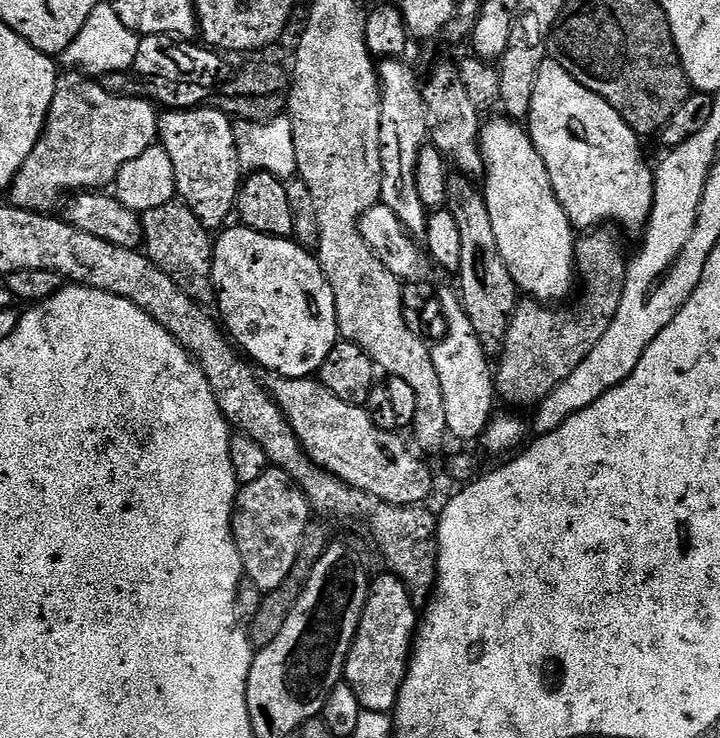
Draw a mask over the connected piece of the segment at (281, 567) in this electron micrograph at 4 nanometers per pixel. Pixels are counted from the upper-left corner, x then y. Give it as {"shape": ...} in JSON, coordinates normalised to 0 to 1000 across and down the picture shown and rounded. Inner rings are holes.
{"shape":[[[375,631],[364,642],[364,648],[353,648],[353,653],[338,657],[328,668],[328,683],[322,687],[322,728],[331,740],[331,751],[333,760],[339,768],[339,780],[350,785],[350,791],[356,797],[363,797],[363,804],[371,805],[379,802],[386,794],[392,794],[392,789],[397,789],[397,783],[403,778],[403,772],[408,772],[408,762],[414,756],[414,745],[419,740],[419,729],[425,724],[425,713],[431,709],[431,684],[428,676],[422,673],[422,667],[403,648],[403,642],[397,642],[390,634]]]}

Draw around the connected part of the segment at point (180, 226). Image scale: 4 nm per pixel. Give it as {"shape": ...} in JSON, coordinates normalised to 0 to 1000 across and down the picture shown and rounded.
{"shape":[[[240,274],[219,279],[219,285],[199,289],[200,313],[203,316],[203,344],[247,388],[263,392],[279,409],[300,405],[300,389],[294,381],[294,339],[297,320],[282,301],[269,290],[269,285],[254,274]]]}

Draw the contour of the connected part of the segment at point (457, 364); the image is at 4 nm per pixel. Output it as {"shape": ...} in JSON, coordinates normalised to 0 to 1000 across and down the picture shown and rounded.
{"shape":[[[622,390],[610,392],[608,405],[617,417],[617,430],[622,438],[622,451],[599,467],[603,501],[614,518],[614,541],[619,545],[619,577],[622,589],[633,596],[665,598],[676,575],[685,566],[688,547],[692,547],[686,499],[678,495],[679,478],[672,465],[658,453],[653,431],[647,431],[644,415],[638,400]]]}

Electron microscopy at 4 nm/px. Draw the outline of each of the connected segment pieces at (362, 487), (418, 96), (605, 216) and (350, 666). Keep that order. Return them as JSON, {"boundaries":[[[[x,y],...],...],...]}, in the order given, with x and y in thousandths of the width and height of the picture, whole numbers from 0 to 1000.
{"boundaries":[[[[383,512],[379,516],[379,520],[375,520],[379,542],[394,557],[394,565],[417,595],[422,614],[440,631],[468,645],[476,656],[518,672],[522,678],[532,678],[535,683],[583,686],[590,682],[589,676],[600,667],[600,640],[554,596],[549,584],[528,583],[501,549],[475,545],[475,539],[464,539],[464,534],[458,534],[458,528],[453,528],[453,523],[447,523],[443,514]]],[[[556,79],[532,80],[525,89],[528,106],[528,207],[531,209],[531,257],[528,275],[542,279],[574,322],[588,321],[596,289],[581,268],[581,209],[596,194],[592,144],[585,110]]],[[[763,79],[753,84],[750,99],[742,111],[731,172],[740,198],[758,225],[772,272],[789,291],[796,310],[821,312],[849,301],[851,305],[863,304],[872,314],[893,316],[908,279],[908,228],[894,218],[894,206],[889,202],[890,186],[867,164],[864,154],[858,154],[858,149],[847,144],[847,138],[814,122],[808,111],[781,95],[772,81]]],[[[543,778],[532,779],[524,786],[521,782],[515,787],[511,814],[478,904],[476,920],[497,940],[497,951],[508,965],[543,966],[556,944],[556,931],[561,923],[561,915],[567,912],[567,896],[572,886],[581,850],[581,827],[572,818],[572,812],[561,790]]]]}

